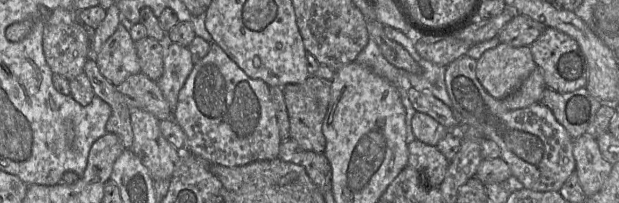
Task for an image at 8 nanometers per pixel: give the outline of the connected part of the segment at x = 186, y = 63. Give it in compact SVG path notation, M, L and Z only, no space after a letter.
M166 42L164 48L164 71L157 84L172 110L178 102L178 95L190 75L194 63L188 47Z

